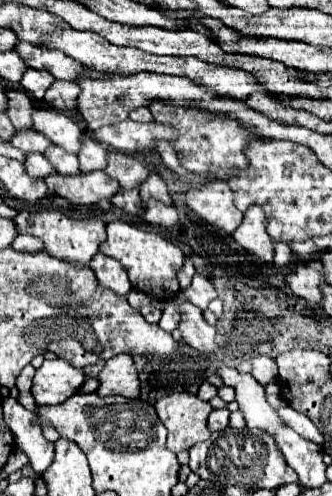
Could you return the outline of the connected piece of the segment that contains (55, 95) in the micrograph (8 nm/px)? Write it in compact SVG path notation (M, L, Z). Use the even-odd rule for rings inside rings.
M55 81L45 95L45 103L55 109L73 109L79 97L79 85L67 81Z

